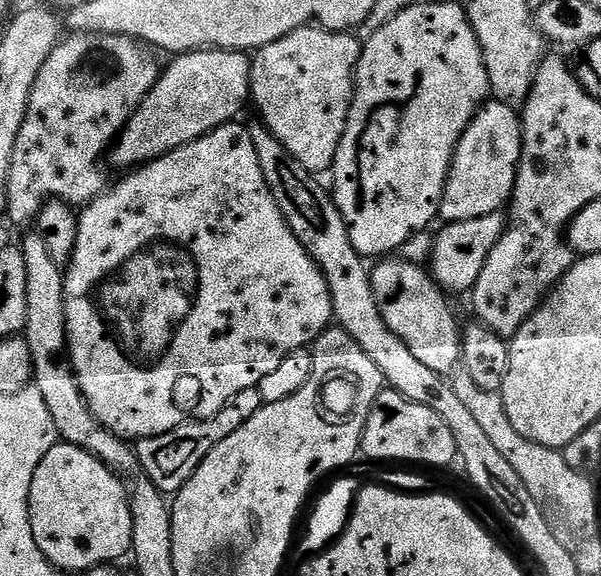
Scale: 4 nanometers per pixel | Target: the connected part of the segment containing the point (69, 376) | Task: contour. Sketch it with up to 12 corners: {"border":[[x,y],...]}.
{"border":[[41,234],[27,263],[32,384],[58,438],[114,473],[134,446],[89,410],[69,361],[65,274]]}

